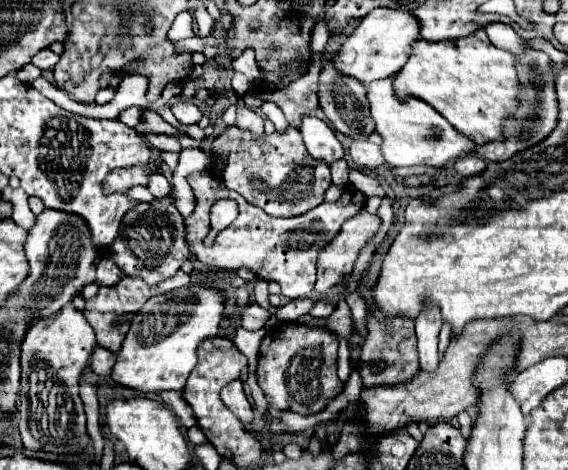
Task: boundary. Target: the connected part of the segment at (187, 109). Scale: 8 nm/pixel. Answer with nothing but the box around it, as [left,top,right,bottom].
[172,102,202,124]

